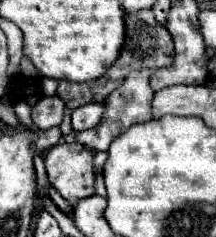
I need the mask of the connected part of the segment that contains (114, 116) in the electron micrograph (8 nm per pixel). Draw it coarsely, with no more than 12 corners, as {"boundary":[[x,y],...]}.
{"boundary":[[150,70],[130,72],[96,128],[76,142],[112,142],[152,120]]}

